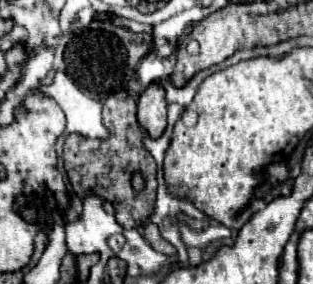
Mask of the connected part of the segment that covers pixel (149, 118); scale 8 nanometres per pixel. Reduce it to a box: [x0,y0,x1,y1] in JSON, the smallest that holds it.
[138,85,166,139]

